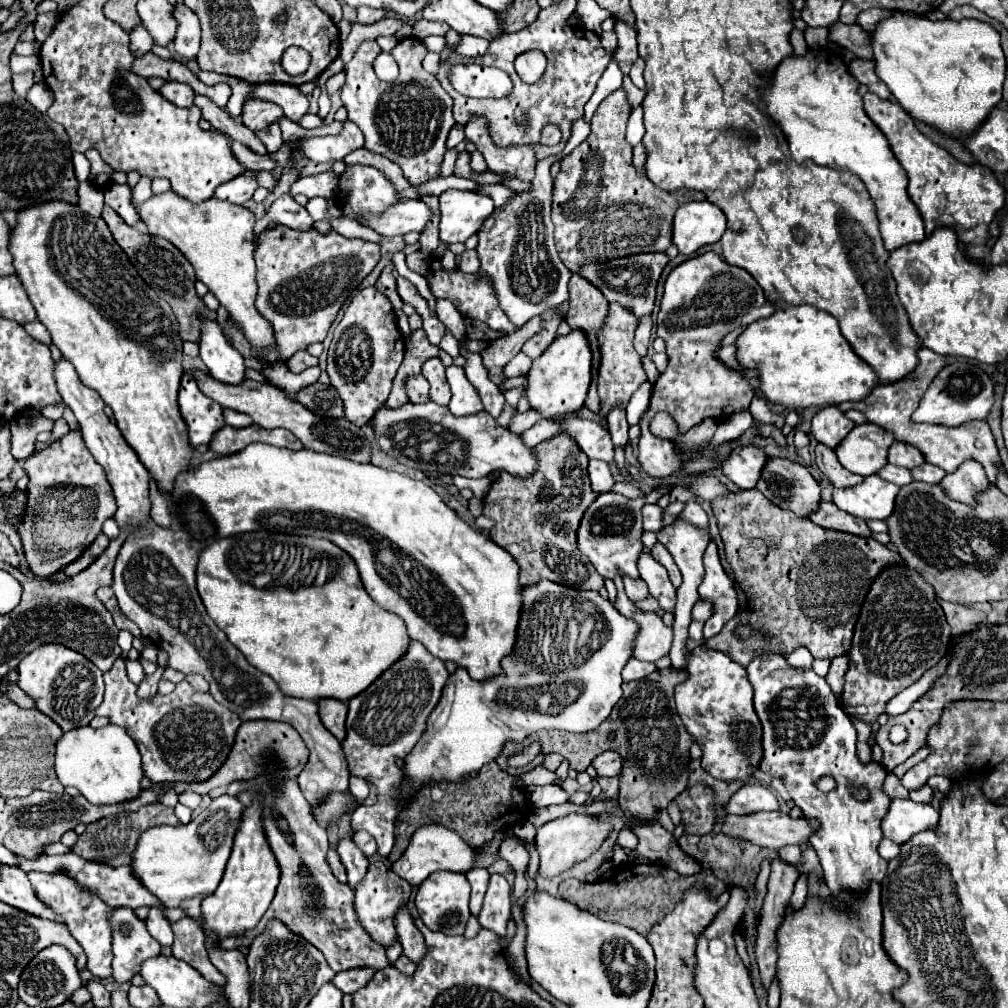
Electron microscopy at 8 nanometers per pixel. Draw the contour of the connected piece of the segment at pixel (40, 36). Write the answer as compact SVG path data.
M41 14L41 16L37 16L37 20L35 20L35 38L39 42L43 42L51 34L55 22L57 22L57 14Z

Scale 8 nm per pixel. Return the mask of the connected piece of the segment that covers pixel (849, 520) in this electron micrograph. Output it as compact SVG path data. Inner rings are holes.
M819 502L815 512L809 512L809 520L819 524L821 528L829 530L839 530L839 532L849 532L855 536L871 536L871 530L867 528L865 520L855 518L839 508L835 508L833 502Z

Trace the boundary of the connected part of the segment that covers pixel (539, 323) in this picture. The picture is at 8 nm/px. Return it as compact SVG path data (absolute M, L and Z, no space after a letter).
M533 316L533 318L531 318L527 324L523 324L517 332L487 342L487 348L481 352L481 358L483 358L485 368L489 370L491 380L493 380L497 386L505 380L505 376L501 374L503 366L521 350L521 346L525 344L525 340L529 340L533 334L541 332L543 326L545 326L543 318L541 318L541 316Z

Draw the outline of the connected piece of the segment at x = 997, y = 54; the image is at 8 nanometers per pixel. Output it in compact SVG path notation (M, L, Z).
M893 12L893 16L885 16L877 22L875 30L871 32L871 48L875 74L887 84L903 110L953 138L961 138L971 128L979 128L983 116L987 116L987 112L991 112L991 108L1001 102L1007 62L1001 50L999 32L987 22L969 18L959 22L951 18L929 20L911 12Z

